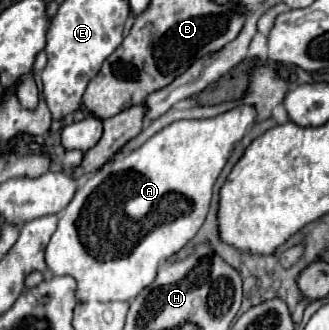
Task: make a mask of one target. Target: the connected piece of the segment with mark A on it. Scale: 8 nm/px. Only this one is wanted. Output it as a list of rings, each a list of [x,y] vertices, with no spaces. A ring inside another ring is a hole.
[[[239,105],[239,107],[231,109],[231,111],[225,111],[225,113],[217,115],[217,117],[209,117],[209,119],[181,119],[181,121],[173,121],[165,129],[157,131],[139,149],[135,149],[131,153],[125,153],[121,159],[117,159],[113,163],[105,163],[103,169],[95,171],[85,183],[81,183],[81,187],[77,189],[73,201],[61,211],[57,231],[51,235],[51,241],[49,241],[47,253],[45,253],[45,261],[49,265],[49,271],[53,275],[71,275],[77,281],[77,299],[79,301],[131,301],[131,299],[135,299],[147,285],[153,283],[153,279],[157,275],[159,263],[167,261],[181,247],[185,247],[185,243],[189,239],[193,239],[195,233],[199,231],[199,227],[203,225],[203,221],[205,221],[205,217],[209,213],[209,205],[211,205],[211,197],[213,197],[213,185],[215,185],[217,177],[221,175],[221,171],[223,171],[231,151],[235,149],[235,145],[245,137],[249,127],[255,123],[255,117],[257,117],[255,105]]]

